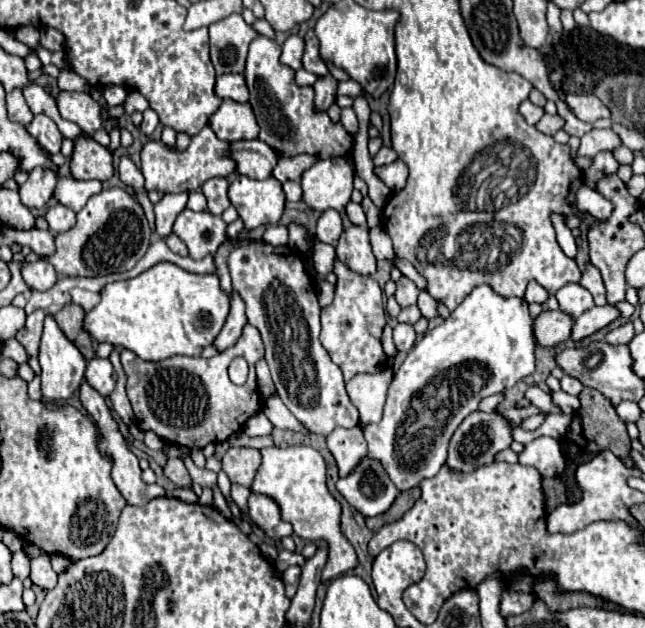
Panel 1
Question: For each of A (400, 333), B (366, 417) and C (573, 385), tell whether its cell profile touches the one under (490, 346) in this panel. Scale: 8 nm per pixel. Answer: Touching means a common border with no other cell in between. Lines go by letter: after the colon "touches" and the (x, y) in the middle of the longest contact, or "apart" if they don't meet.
A: touches (413, 346)
B: touches (383, 407)
C: apart

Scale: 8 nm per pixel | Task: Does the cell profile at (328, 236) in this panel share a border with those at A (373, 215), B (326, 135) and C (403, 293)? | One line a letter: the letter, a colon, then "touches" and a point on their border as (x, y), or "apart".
A: apart
B: apart
C: apart

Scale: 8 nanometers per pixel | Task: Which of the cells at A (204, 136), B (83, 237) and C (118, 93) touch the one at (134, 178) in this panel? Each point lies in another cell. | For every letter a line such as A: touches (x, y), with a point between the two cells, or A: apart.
A: touches (144, 179)
B: touches (143, 211)
C: apart

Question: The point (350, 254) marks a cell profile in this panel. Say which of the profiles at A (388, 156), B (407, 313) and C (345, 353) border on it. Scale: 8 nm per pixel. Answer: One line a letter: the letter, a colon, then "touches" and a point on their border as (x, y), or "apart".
A: apart
B: apart
C: touches (351, 269)

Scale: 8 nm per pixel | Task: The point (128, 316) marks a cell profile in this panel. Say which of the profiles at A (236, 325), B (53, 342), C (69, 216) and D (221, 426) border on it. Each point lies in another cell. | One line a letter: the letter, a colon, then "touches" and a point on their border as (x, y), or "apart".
A: touches (224, 322)
B: apart
C: apart
D: touches (158, 360)

